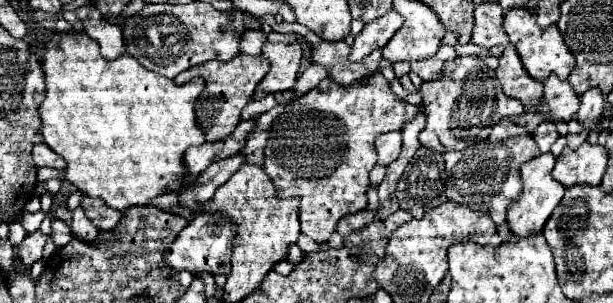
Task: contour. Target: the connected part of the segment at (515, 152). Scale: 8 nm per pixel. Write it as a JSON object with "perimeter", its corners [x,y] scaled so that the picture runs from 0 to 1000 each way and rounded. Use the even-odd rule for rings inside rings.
{"perimeter":[[[819,396],[809,416],[816,422],[809,429],[809,442],[819,442],[819,455],[786,462],[780,469],[780,482],[767,482],[754,502],[728,502],[724,528],[728,528],[728,574],[731,574],[728,594],[731,660],[760,673],[763,686],[786,693],[816,746],[825,726],[829,680],[842,667],[852,640],[848,548],[884,502],[878,495],[871,449],[858,422],[832,396]]]}

